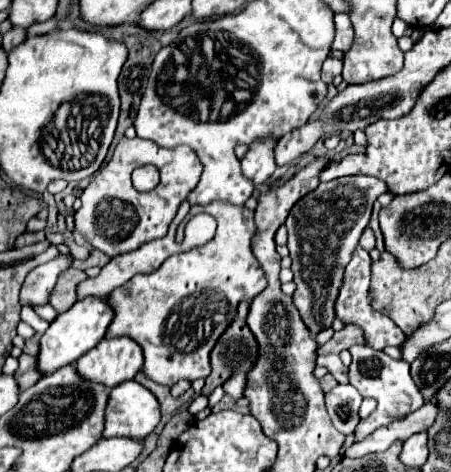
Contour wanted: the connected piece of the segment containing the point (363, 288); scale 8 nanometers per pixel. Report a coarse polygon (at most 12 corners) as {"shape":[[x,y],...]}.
{"shape":[[357,246],[335,310],[367,346],[401,346],[401,328],[371,302],[369,254]]}

